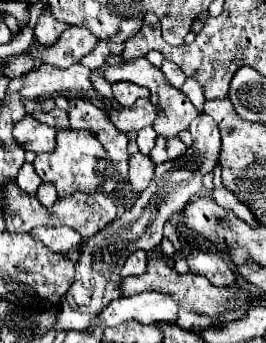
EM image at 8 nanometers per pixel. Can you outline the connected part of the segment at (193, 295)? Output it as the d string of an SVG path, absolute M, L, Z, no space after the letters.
M154 255L150 257L150 263L148 263L148 273L146 275L140 275L140 277L126 277L122 279L122 291L124 291L124 297L126 295L136 295L136 293L142 293L142 291L158 291L158 293L174 293L174 299L178 299L180 303L180 309L186 309L186 311L194 311L194 313L200 313L200 315L206 315L206 317L212 317L212 319L218 319L226 309L222 309L224 301L228 297L248 297L248 291L244 291L242 287L238 291L232 291L232 289L218 289L216 285L210 285L206 281L206 277L202 275L194 275L194 273L178 273L170 261Z

